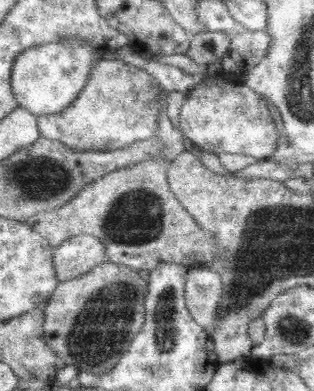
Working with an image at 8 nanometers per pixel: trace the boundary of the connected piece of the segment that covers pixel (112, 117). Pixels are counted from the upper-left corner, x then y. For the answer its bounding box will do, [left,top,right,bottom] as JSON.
[38,59,164,152]

